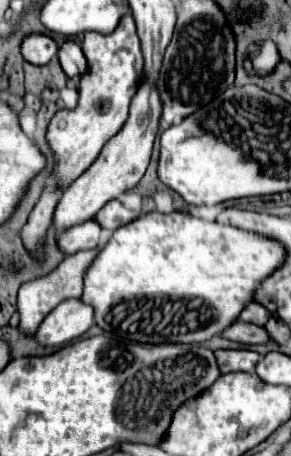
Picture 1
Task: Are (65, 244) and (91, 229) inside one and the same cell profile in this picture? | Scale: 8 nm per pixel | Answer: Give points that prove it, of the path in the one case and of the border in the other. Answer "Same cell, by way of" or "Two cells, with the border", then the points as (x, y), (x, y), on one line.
Same cell, by way of (78, 241)

